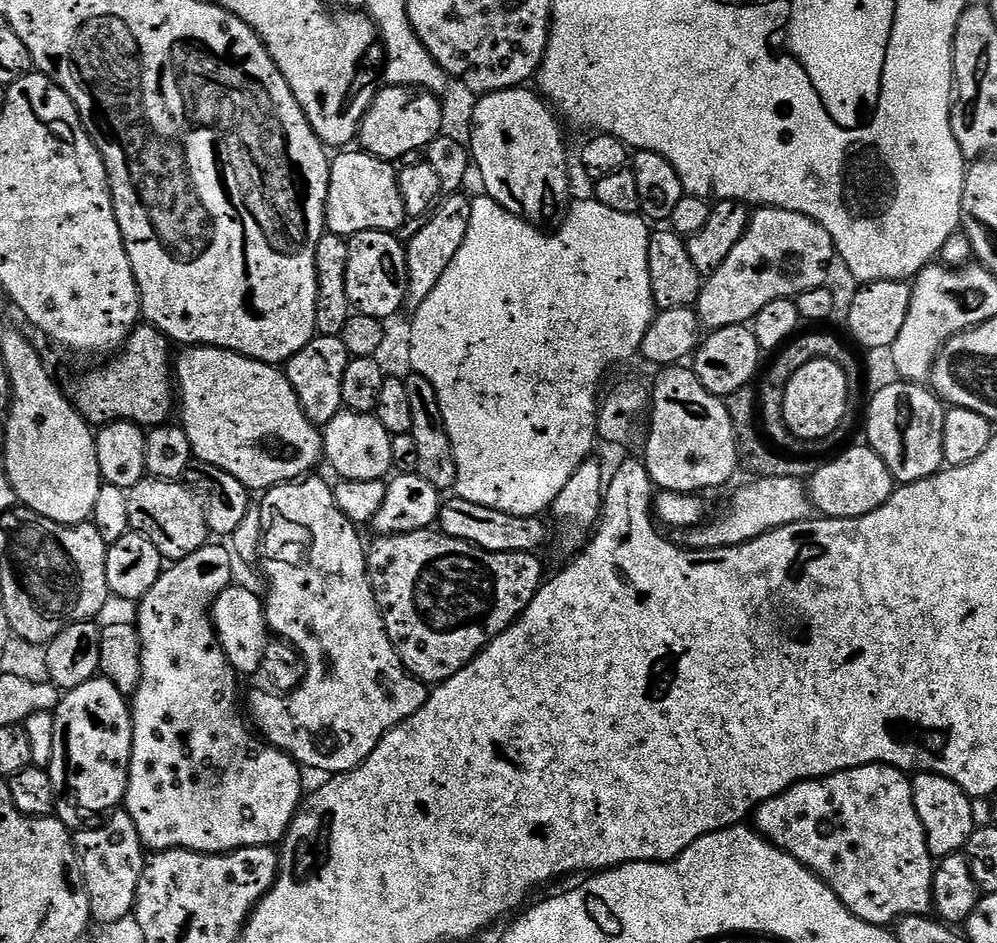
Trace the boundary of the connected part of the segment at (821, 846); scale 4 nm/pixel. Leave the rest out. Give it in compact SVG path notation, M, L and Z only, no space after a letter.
M867 764L861 768L835 772L832 776L823 776L821 780L803 780L802 783L796 784L782 794L778 794L758 805L754 813L754 827L771 844L778 846L786 854L798 858L798 862L805 864L816 877L822 882L826 882L826 886L830 886L830 890L834 890L834 894L842 902L842 906L846 906L846 910L850 914L862 918L862 922L892 926L895 925L897 920L907 916L928 916L933 911L932 873L934 871L934 858L928 849L922 822L916 813L914 798L912 797L911 779L901 769L891 768L888 764Z

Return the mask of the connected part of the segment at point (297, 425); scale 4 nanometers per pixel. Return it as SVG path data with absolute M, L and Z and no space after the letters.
M192 346L181 352L184 353L181 356L177 355L174 360L174 378L178 383L178 416L180 412L178 420L184 429L186 438L190 438L192 455L195 459L206 462L210 466L218 466L226 470L226 474L234 474L234 478L238 478L238 482L242 482L250 490L256 490L256 488L267 490L276 484L287 484L289 480L298 480L317 471L316 463L324 460L324 438L321 429L312 424L310 418L306 418L294 386L290 386L287 375L277 365L263 364L261 360L252 360L248 356L225 348Z

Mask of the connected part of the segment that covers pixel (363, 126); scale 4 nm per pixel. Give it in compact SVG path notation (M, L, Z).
M381 87L360 124L359 147L389 162L399 161L410 151L427 149L428 143L445 131L444 108L440 100L437 93L419 88Z

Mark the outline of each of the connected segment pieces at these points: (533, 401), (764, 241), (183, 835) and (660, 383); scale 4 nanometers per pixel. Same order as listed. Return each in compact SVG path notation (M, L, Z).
M486 194L479 195L471 197L470 230L466 230L466 239L458 254L454 254L454 262L446 266L446 274L438 278L438 286L434 286L430 298L426 298L426 302L414 309L413 316L416 317L408 332L408 360L412 363L411 371L426 378L426 382L434 386L434 394L438 394L438 406L442 406L442 418L446 422L454 450L454 462L458 466L455 495L466 502L474 502L474 506L490 506L490 510L502 510L502 514L540 516L551 509L558 494L562 494L566 487L566 482L574 478L578 466L582 466L593 455L592 447L598 444L596 383L600 375L611 364L628 360L639 353L642 338L646 338L646 330L650 330L652 319L657 314L654 290L650 290L650 228L647 228L649 225L643 215L622 214L619 210L610 210L610 206L602 206L602 202L595 198L588 198L577 204L575 201L563 213L558 224L560 229L547 236L544 233L547 231L498 206L494 198Z
M757 207L749 215L748 228L742 234L738 246L726 254L726 262L718 266L718 270L707 277L704 288L695 302L696 314L705 329L715 330L734 326L735 324L748 324L756 319L756 315L775 300L786 300L802 295L806 290L823 288L829 283L828 267L836 256L836 248L832 245L830 234L818 226L809 216L803 216L790 210L781 208Z
M209 542L203 548L199 548L194 554L175 561L171 566L165 567L161 572L158 582L150 586L150 590L139 601L140 613L134 617L136 629L140 631L142 642L142 682L138 686L136 695L131 697L132 710L132 757L130 758L130 774L128 775L128 789L124 795L123 807L128 817L138 826L140 841L145 849L152 852L165 852L171 848L185 848L191 852L207 852L219 854L221 852L236 852L239 848L262 848L276 846L283 841L292 825L292 819L296 817L296 810L302 803L302 791L300 792L301 765L297 764L291 756L273 748L265 742L246 723L246 716L240 713L242 708L242 696L240 700L240 688L236 685L238 673L232 663L226 658L222 650L220 640L216 637L216 625L212 623L211 607L214 601L220 597L222 590L226 590L233 583L232 564L234 556L227 547L220 542Z
M664 366L657 371L656 385L650 388L652 429L642 463L657 489L704 494L707 488L722 487L738 472L740 459L727 403L710 394L691 367L684 367L688 366Z

